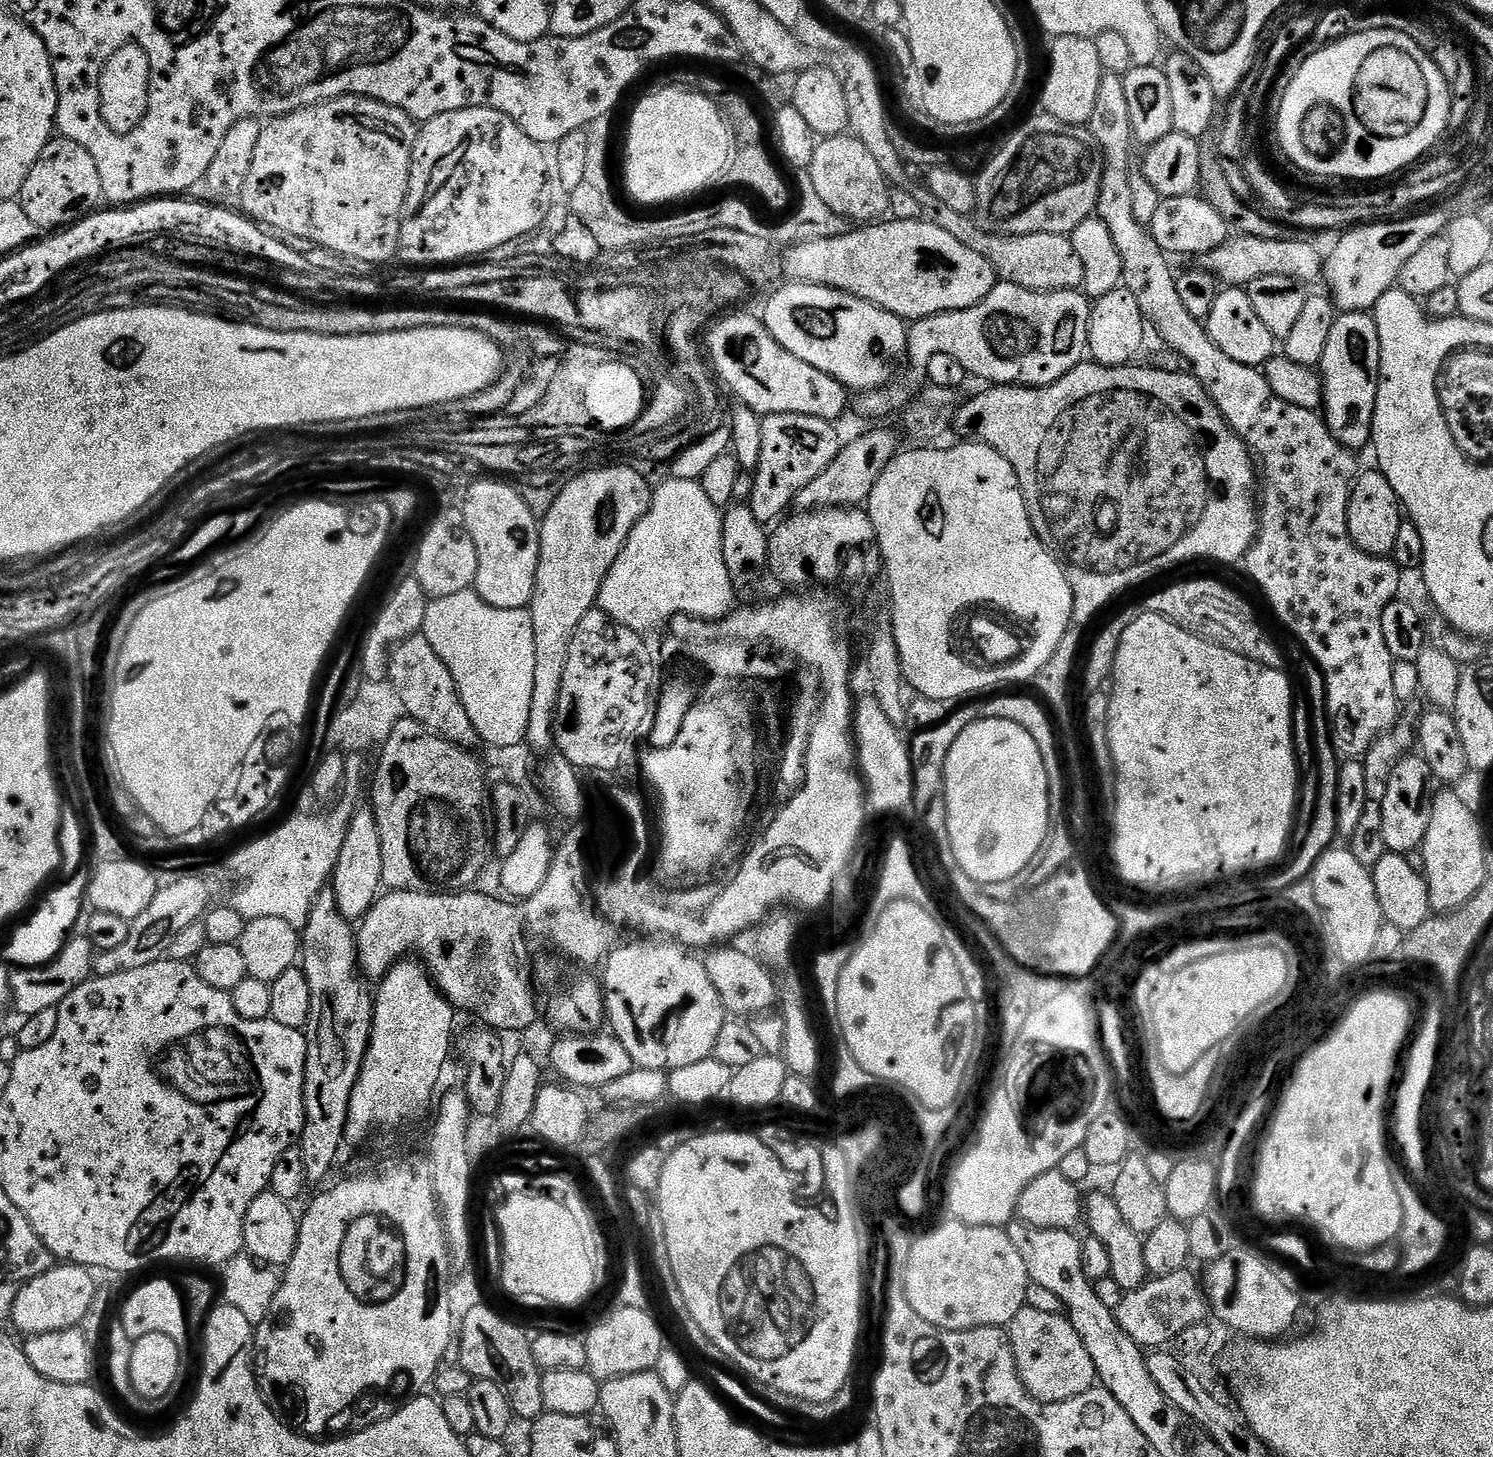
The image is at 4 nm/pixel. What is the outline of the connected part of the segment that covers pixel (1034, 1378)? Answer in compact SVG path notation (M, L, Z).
M1027 1306L1013 1320L1010 1331L1020 1376L1037 1400L1042 1400L1045 1404L1060 1404L1097 1387L1096 1362L1084 1341L1084 1335L1067 1315Z

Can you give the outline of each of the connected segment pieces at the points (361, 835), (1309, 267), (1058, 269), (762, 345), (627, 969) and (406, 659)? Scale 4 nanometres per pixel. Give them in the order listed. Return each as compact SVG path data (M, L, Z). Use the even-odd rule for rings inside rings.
M366 806L361 812L359 809L353 815L352 825L346 834L340 862L334 873L336 900L339 901L345 916L363 918L376 905L384 887L384 839L380 837L380 826L375 811Z
M1241 234L1233 235L1222 246L1204 253L1199 257L1199 267L1211 274L1217 281L1228 286L1250 286L1258 278L1286 274L1296 276L1299 280L1313 282L1325 275L1326 260L1308 240L1289 238L1284 240L1267 240Z
M933 199L930 208L934 210L936 222L960 242L982 254L995 268L999 279L1006 284L1017 284L1039 292L1067 292L1084 288L1084 266L1078 250L1071 239L1062 234L1022 234L1007 236L1001 232L986 232L971 215L960 214L946 206L941 200Z
M740 310L721 315L707 333L706 352L715 371L720 371L719 379L728 383L744 399L743 403L757 414L773 416L785 412L839 421L839 416L848 408L849 389L830 374L786 351L759 315L736 311Z
M671 938L636 939L625 948L617 947L603 969L611 1031L642 1068L668 1072L709 1059L722 1034L726 1007L704 960Z
M423 634L411 636L395 649L388 670L393 678L391 681L403 700L405 711L411 719L419 720L437 735L453 743L467 748L476 746L474 744L480 737L461 700L453 675Z

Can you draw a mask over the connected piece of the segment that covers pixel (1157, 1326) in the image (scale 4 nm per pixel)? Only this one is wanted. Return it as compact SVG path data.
M1192 1270L1155 1277L1141 1288L1131 1289L1127 1296L1122 1304L1115 1305L1116 1321L1124 1327L1129 1338L1145 1350L1160 1350L1171 1340L1179 1341L1191 1328L1198 1327L1210 1316L1205 1285Z

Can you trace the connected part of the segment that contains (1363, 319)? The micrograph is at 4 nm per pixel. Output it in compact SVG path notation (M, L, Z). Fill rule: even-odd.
M1341 311L1330 332L1326 354L1318 365L1324 381L1323 415L1334 435L1348 448L1361 450L1373 443L1376 403L1380 393L1384 351L1375 315L1371 311Z

